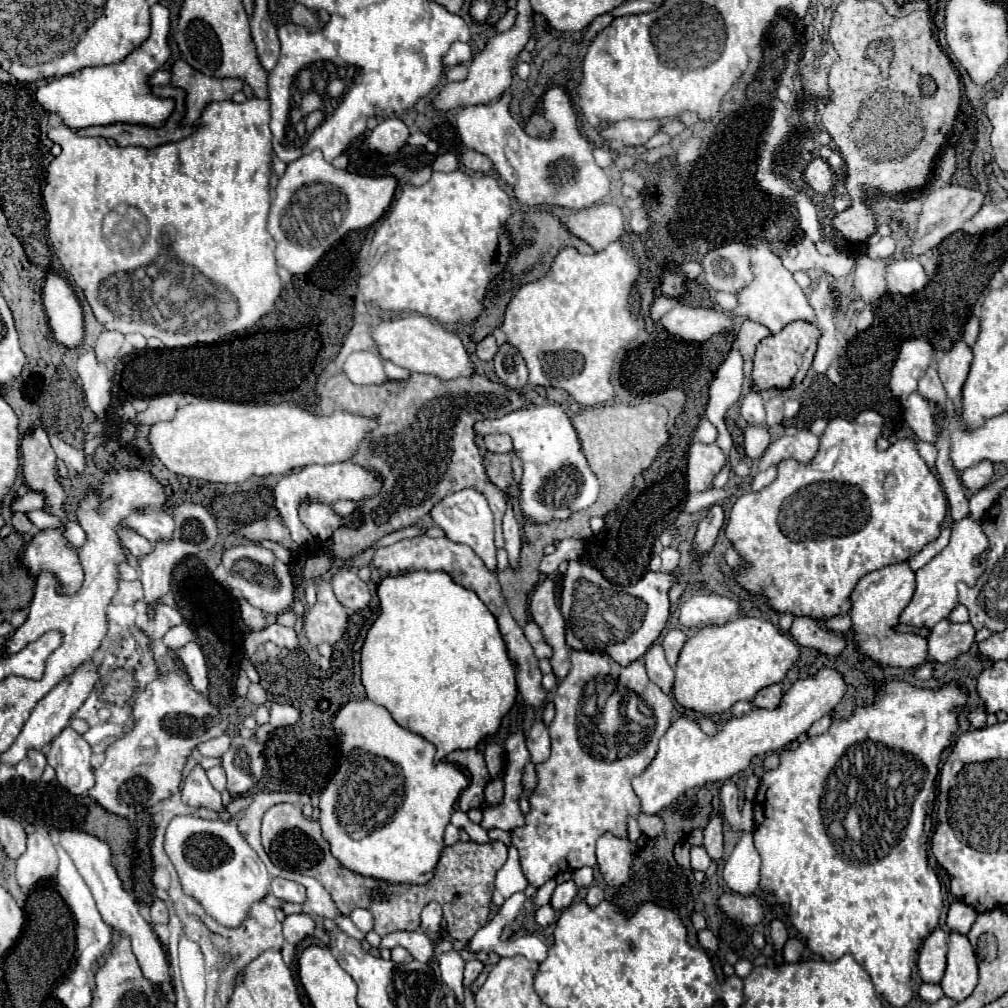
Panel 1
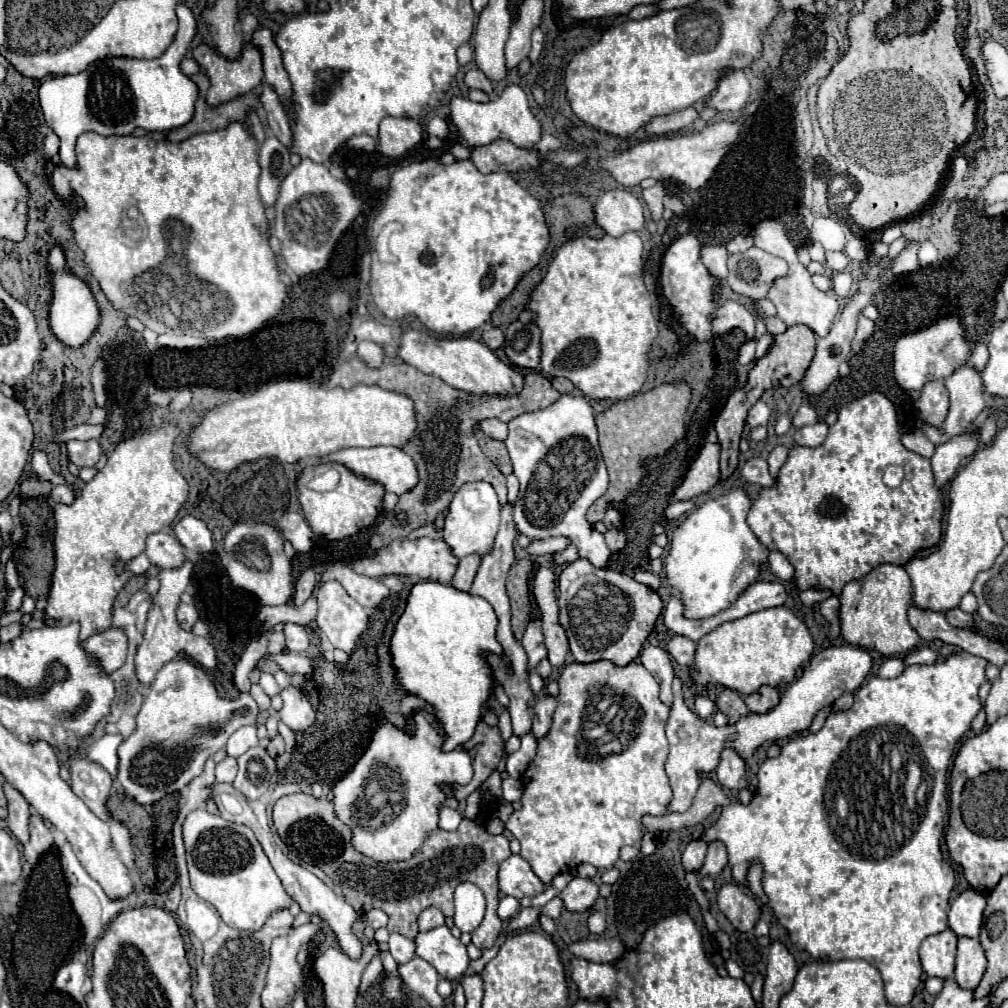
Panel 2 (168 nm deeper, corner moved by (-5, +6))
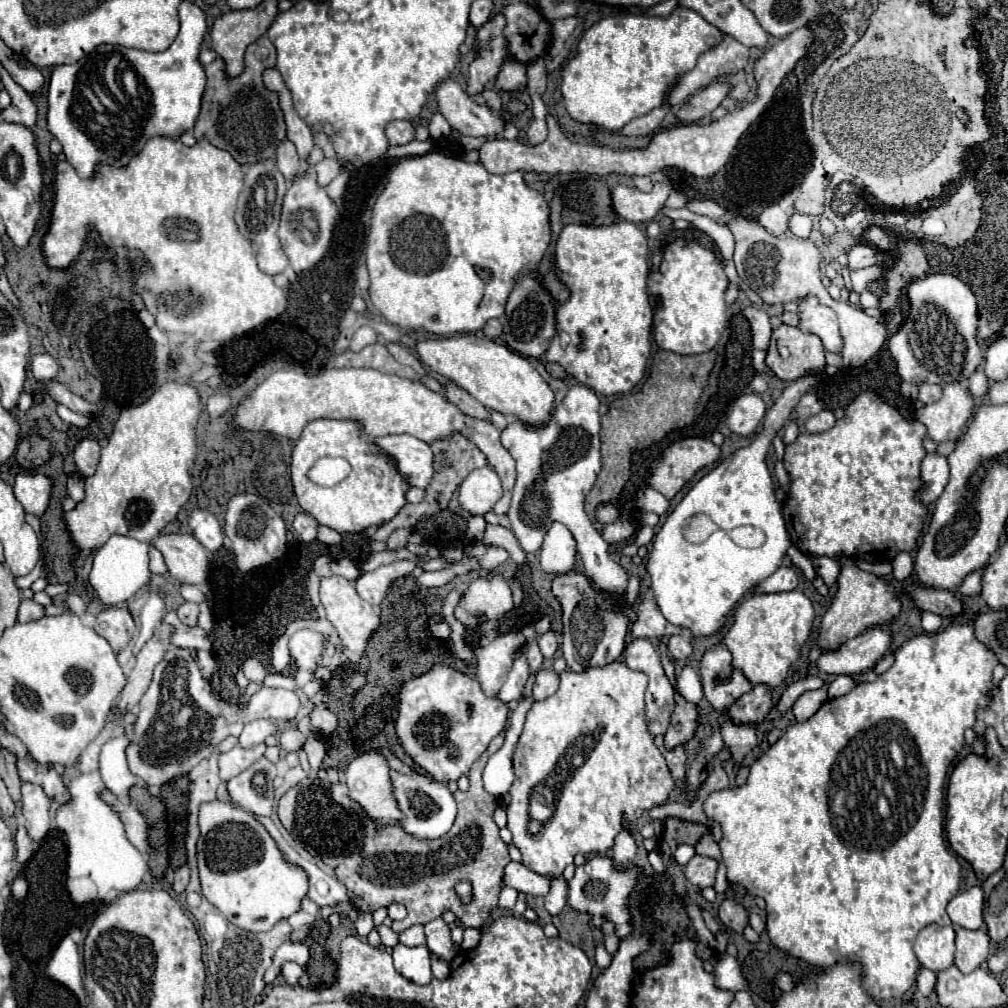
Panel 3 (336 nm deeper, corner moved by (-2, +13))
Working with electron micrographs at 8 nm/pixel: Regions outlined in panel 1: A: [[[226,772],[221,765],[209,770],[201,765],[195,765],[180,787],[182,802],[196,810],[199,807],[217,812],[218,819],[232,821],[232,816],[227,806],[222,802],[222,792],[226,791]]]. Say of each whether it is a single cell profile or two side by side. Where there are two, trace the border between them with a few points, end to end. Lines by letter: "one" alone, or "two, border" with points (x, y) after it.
A: two, border (206, 770), (205, 772), (210, 783), (221, 793)

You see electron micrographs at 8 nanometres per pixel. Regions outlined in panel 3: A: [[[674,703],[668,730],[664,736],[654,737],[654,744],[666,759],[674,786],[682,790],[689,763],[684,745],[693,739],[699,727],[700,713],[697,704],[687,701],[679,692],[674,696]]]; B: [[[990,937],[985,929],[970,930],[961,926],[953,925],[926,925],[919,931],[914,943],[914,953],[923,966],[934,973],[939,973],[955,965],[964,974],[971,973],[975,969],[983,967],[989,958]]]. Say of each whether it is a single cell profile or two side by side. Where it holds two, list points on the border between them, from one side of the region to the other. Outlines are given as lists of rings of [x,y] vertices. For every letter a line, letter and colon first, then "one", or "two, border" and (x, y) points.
A: two, border (663, 736), (663, 745), (666, 748), (671, 749), (678, 744), (683, 746)
B: two, border (954, 926), (955, 945), (954, 964)

